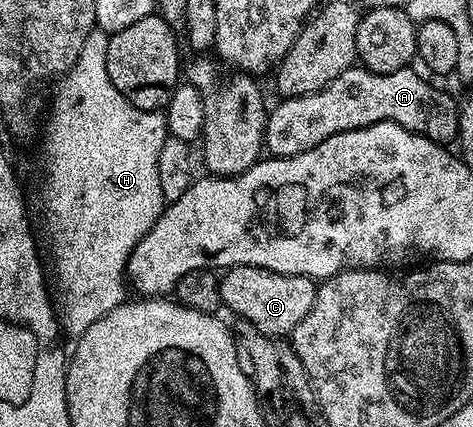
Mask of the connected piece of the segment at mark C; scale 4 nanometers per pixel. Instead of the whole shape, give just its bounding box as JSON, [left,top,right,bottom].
[218,265,318,339]

